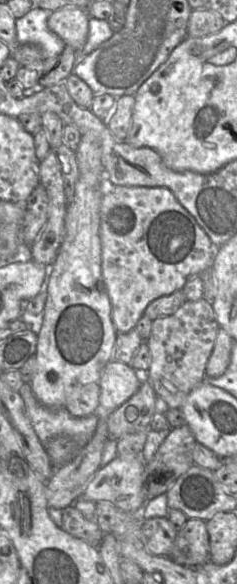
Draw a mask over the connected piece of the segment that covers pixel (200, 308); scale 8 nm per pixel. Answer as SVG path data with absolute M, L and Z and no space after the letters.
M204 298L186 300L173 314L152 321L151 334L145 340L151 353L146 378L169 408L180 408L188 394L204 381L206 364L214 348L218 330L213 306Z

